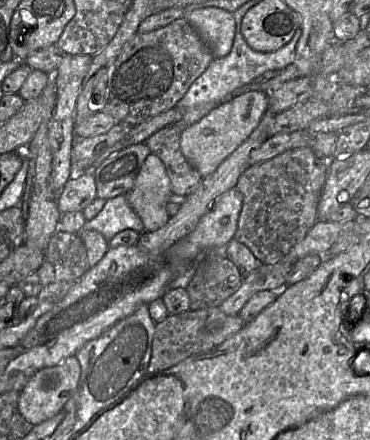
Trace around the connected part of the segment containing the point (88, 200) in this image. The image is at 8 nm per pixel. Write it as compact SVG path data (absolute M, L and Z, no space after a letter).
M92 172L75 173L62 189L57 206L62 215L67 212L83 211L97 198L96 192Z

